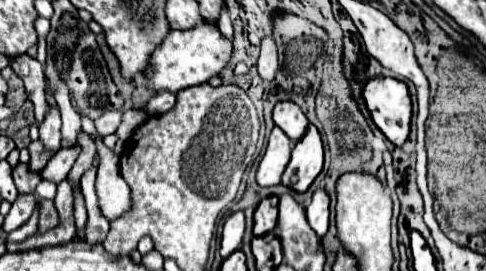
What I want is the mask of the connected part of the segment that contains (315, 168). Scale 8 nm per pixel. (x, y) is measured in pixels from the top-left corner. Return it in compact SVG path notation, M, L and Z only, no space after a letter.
M308 126L308 132L302 140L296 142L292 158L284 170L282 184L294 192L306 192L314 178L320 174L324 162L322 140L314 126Z

